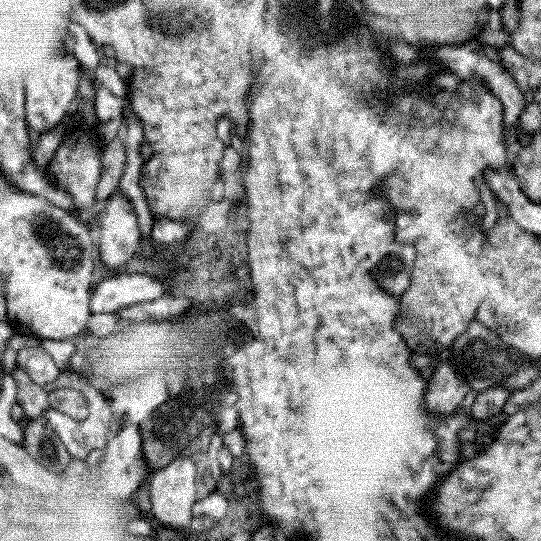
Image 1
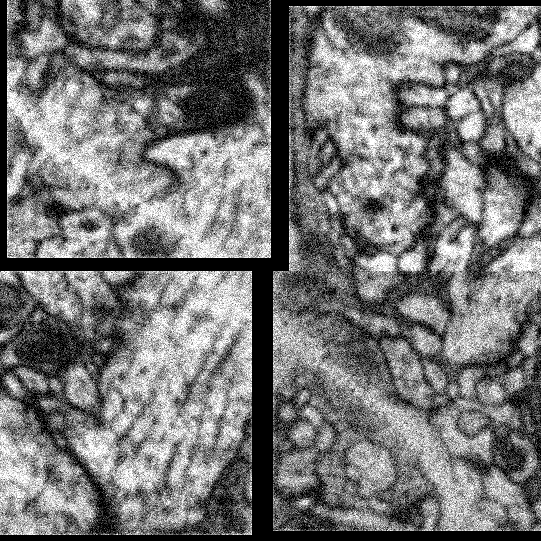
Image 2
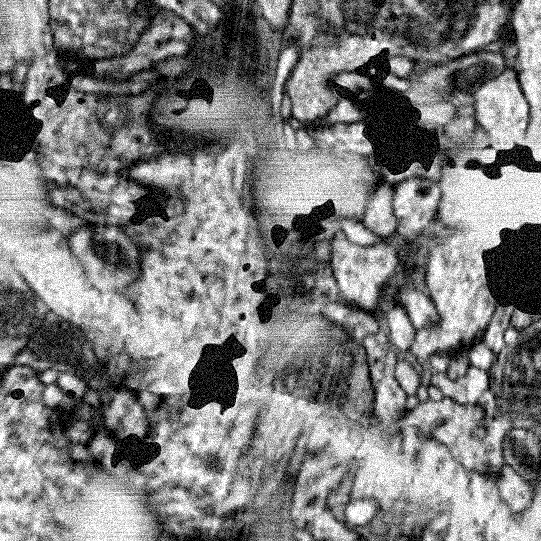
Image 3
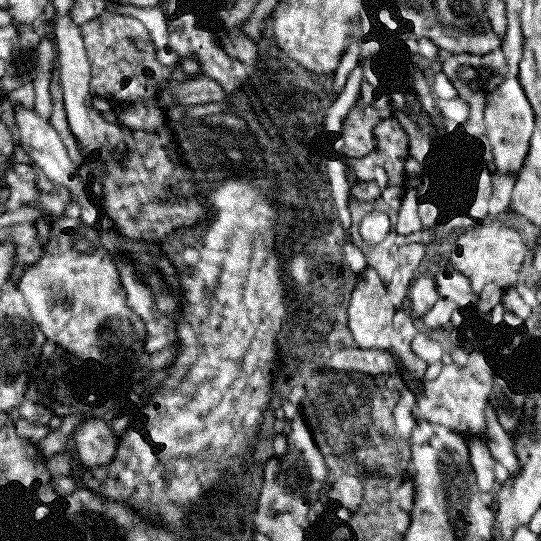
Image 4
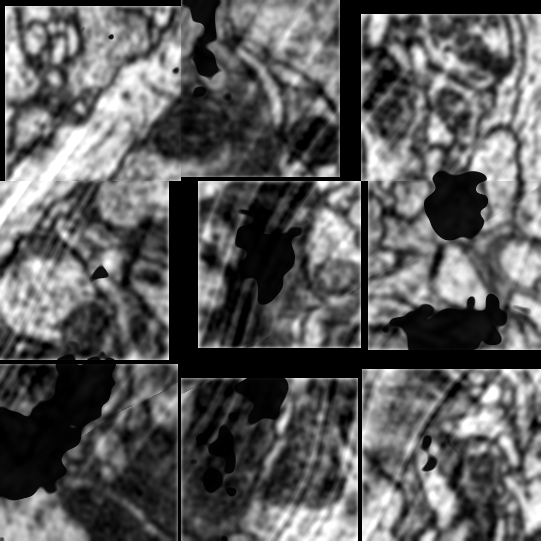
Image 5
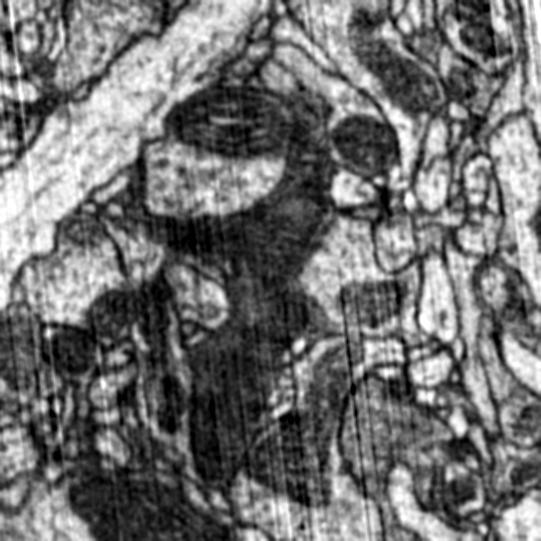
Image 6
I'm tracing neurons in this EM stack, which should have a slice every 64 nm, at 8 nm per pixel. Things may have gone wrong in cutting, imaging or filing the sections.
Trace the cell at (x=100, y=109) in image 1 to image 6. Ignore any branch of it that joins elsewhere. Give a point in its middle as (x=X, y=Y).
(x=456, y=112)

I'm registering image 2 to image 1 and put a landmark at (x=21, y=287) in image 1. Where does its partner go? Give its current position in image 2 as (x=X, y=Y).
(x=508, y=314)

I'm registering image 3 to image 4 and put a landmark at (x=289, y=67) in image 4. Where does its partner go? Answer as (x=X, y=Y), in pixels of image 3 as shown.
(x=258, y=26)

